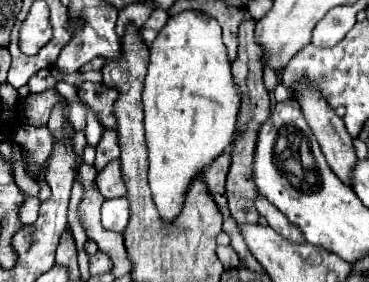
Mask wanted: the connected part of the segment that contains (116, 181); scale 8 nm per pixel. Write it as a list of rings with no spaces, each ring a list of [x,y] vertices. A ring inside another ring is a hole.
[[[114,160],[112,164],[108,164],[98,176],[96,176],[96,184],[98,190],[104,198],[118,198],[118,196],[126,196],[126,184],[122,178],[122,168],[120,168],[120,160]]]

